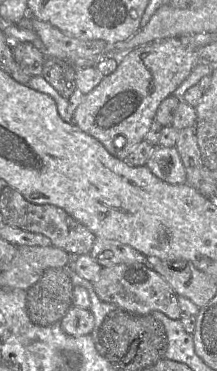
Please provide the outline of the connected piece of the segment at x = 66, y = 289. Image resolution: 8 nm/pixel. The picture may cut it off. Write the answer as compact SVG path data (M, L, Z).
M49 268L27 290L27 314L39 326L60 324L73 306L74 284L66 268Z

